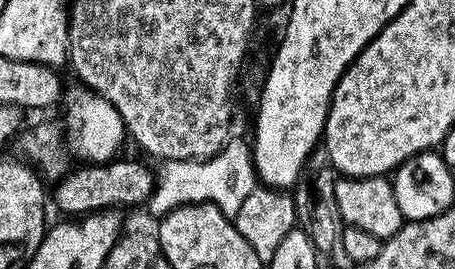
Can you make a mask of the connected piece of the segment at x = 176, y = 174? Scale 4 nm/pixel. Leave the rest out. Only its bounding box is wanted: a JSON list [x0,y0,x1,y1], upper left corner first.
[147,139,258,219]

